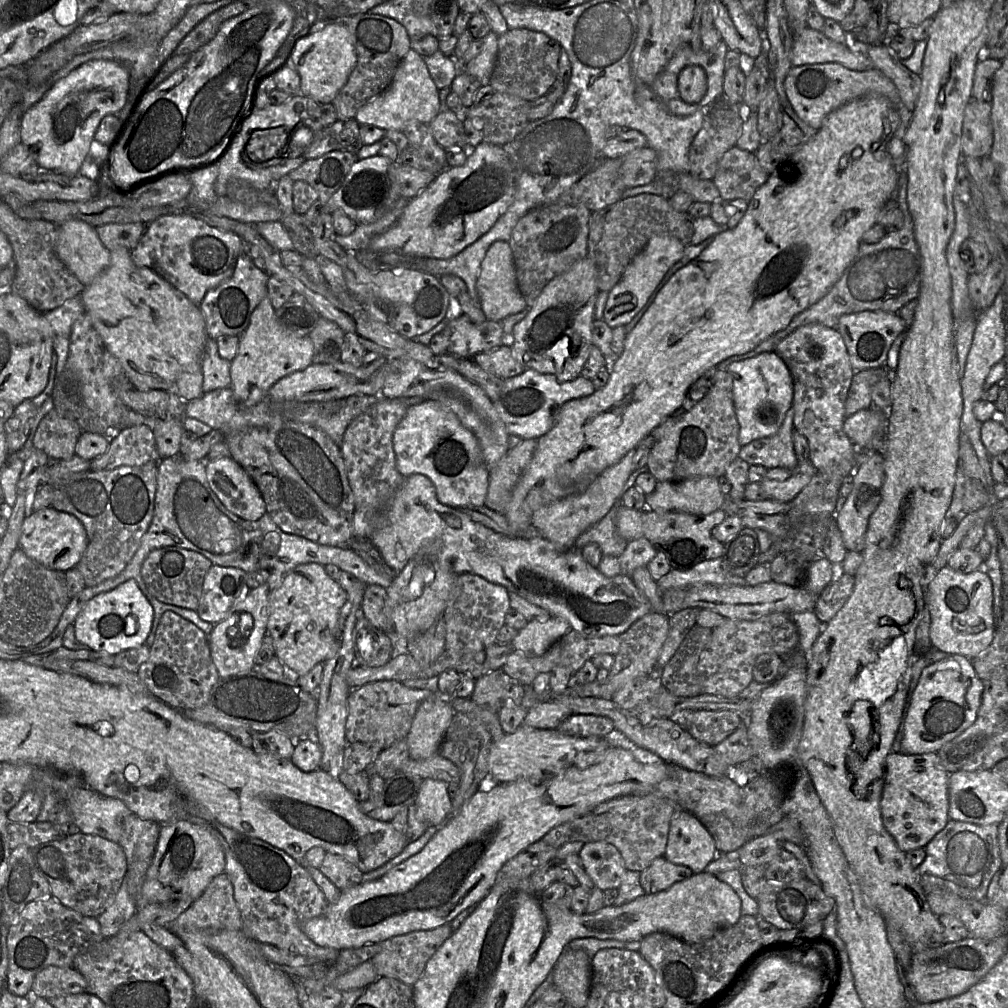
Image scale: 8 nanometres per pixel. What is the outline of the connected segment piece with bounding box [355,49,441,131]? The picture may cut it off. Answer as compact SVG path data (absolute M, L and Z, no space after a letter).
M410 49L396 69L391 84L377 97L362 106L355 119L360 125L373 125L384 130L399 130L412 120L429 124L441 111L439 90L420 56Z

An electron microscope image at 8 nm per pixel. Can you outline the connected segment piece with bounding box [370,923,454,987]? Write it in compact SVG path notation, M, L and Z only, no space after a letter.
M447 923L431 930L415 930L394 936L381 942L379 952L370 961L378 976L394 978L412 987L423 974L427 962L453 932Z

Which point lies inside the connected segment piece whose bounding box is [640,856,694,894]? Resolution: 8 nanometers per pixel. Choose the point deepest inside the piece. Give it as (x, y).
(661, 874)

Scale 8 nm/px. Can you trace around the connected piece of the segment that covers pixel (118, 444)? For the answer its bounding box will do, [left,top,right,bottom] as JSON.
[90,425,161,471]

